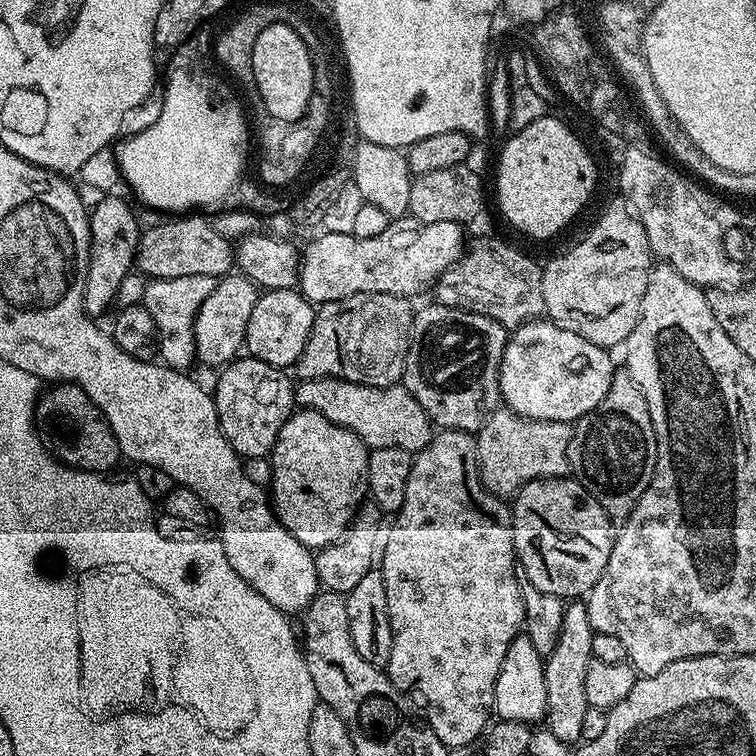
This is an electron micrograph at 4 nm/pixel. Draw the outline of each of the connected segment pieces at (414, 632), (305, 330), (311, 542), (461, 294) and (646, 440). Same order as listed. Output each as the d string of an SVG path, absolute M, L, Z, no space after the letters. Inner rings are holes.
M446 428L437 431L430 443L412 458L410 479L406 481L406 498L402 498L400 511L395 513L392 529L387 529L382 540L382 555L378 560L378 571L382 574L386 586L386 610L390 614L392 627L392 649L386 665L386 671L393 686L403 692L422 713L423 719L438 734L438 738L450 750L464 748L485 735L494 716L496 699L494 686L498 682L498 670L502 670L502 658L510 650L510 642L521 635L524 627L524 603L520 589L521 577L518 575L518 561L514 550L512 533L512 510L501 497L489 492L480 481L480 467L476 461L476 437L471 432Z
M273 288L260 294L247 323L243 347L247 355L275 368L291 369L310 338L316 308L296 288Z
M309 408L293 411L272 448L270 499L280 524L307 548L319 550L344 535L366 496L369 449L350 430Z
M484 236L465 247L456 261L434 285L435 299L451 308L465 308L489 316L509 330L545 315L542 298L542 268L524 252L504 240Z
M626 370L613 371L606 398L572 424L568 466L574 479L607 510L613 521L624 524L646 486L650 486L656 469L654 422L642 390Z

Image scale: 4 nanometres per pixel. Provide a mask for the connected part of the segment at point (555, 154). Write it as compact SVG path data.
M552 114L544 115L537 121L530 123L521 132L512 132L509 140L505 142L504 149L500 152L500 165L496 168L496 200L500 203L500 212L517 228L520 232L525 232L528 236L537 236L544 240L547 236L552 236L555 232L560 232L584 207L588 204L588 199L592 196L592 191L596 188L596 164L592 161L592 156L588 153L588 148L563 124L560 120L555 120Z

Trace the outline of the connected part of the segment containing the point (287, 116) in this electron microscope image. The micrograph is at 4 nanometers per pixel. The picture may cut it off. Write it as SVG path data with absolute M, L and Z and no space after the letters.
M286 24L266 26L258 35L251 58L250 78L256 83L256 92L268 111L265 113L280 122L294 122L306 114L317 83L308 48L298 33Z

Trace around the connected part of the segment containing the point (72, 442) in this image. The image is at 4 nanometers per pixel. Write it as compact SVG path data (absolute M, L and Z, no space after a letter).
M61 384L55 386L43 393L40 399L36 401L35 421L36 427L48 449L61 464L70 468L80 468L83 472L98 472L108 474L113 471L112 467L116 463L121 463L122 457L118 438L114 438L114 430L106 422L106 418L100 413L100 408L94 406L94 402L76 384Z

